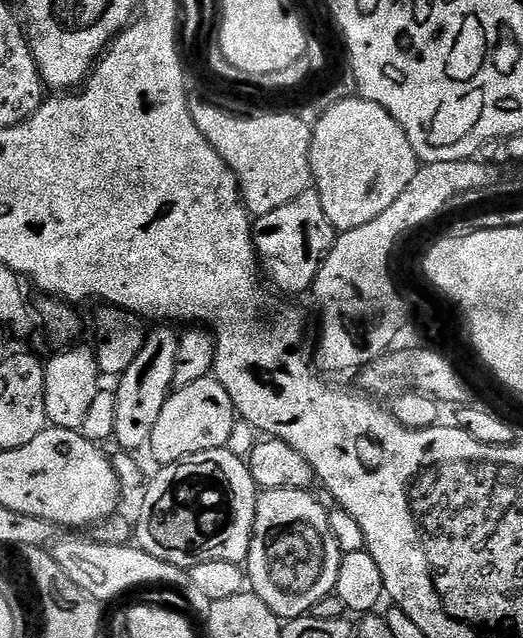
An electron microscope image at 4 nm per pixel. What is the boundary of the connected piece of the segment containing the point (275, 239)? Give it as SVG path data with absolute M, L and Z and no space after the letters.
M309 188L302 196L290 200L290 204L282 204L282 208L274 208L274 212L259 215L252 227L252 243L263 273L272 277L281 295L292 296L288 294L311 291L318 268L322 268L330 248L336 243L337 233L326 216L326 208L322 208L319 192Z

